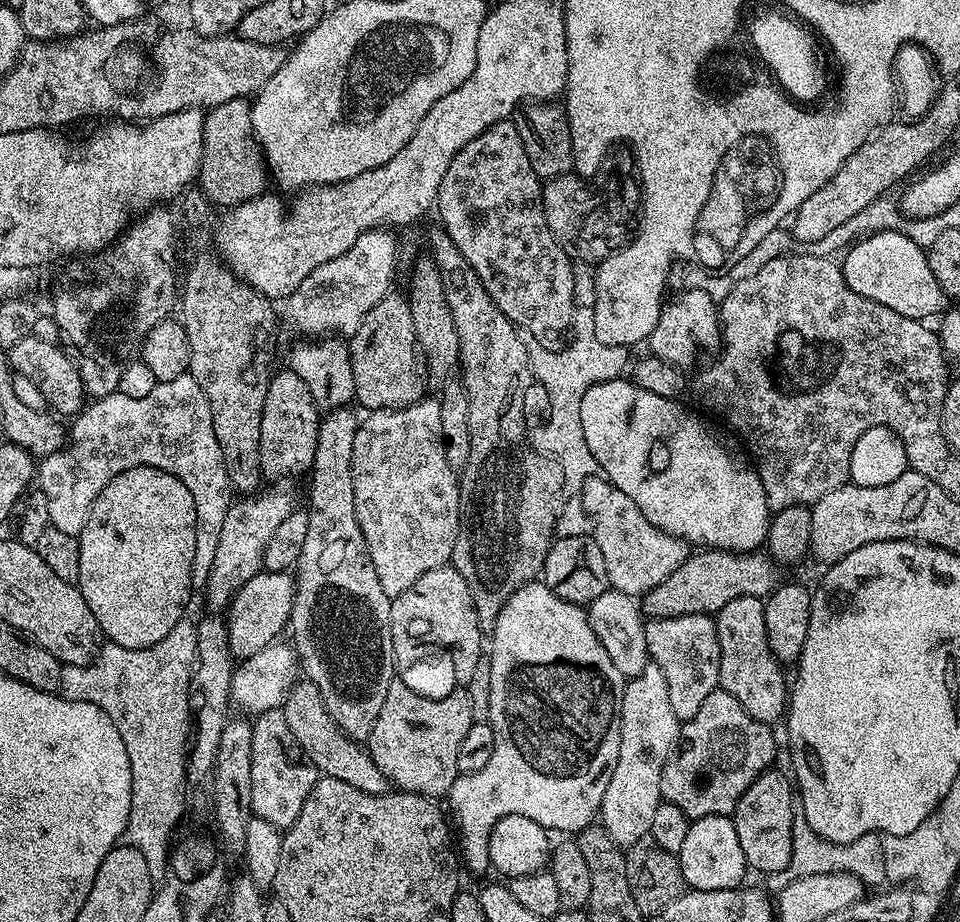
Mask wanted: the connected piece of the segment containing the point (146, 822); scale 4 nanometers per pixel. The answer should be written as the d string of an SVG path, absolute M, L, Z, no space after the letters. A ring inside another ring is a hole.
M185 618L177 622L168 639L155 648L123 648L108 642L105 648L103 645L97 651L91 664L66 664L60 669L59 695L69 700L90 702L101 708L112 719L114 726L118 726L122 742L126 742L132 775L132 797L122 840L141 852L156 878L165 875L170 849L177 835L176 827L184 816L184 784L188 780L190 725L193 723L192 710L188 707L188 690L194 667L196 639L196 629L190 620Z

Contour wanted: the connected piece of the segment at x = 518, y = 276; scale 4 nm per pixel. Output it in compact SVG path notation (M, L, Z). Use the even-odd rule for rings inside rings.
M511 119L499 120L494 126L490 126L482 134L478 134L478 138L474 138L474 142L462 146L462 150L458 150L454 162L450 162L450 170L446 170L446 178L442 178L442 186L438 190L434 208L437 213L440 211L440 220L444 223L443 231L454 242L456 249L464 255L465 262L478 274L478 278L482 282L486 294L490 294L494 306L498 306L498 310L502 310L502 314L506 314L508 321L515 324L517 329L523 330L529 337L540 340L544 345L551 345L554 342L552 340L558 339L563 332L567 333L572 327L574 315L572 303L576 300L576 272L572 269L574 261L555 240L554 234L546 222L542 181L537 176L534 166L530 166L530 158L526 158L526 146L520 137L519 127L512 123Z

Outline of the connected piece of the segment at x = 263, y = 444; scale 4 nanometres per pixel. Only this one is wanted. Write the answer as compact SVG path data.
M284 370L284 372L277 371L275 375L273 375L272 381L270 382L270 386L268 387L268 393L266 394L266 406L262 406L262 434L260 435L260 471L263 473L265 477L268 476L269 481L272 482L280 482L283 476L300 476L309 471L312 467L312 463L314 462L314 454L316 453L316 443L318 442L318 430L320 429L320 421L322 419L321 413L318 411L316 407L316 403L314 402L314 398L310 398L310 389L306 387L306 382L302 382L302 378L298 378L298 374L294 374L290 370Z

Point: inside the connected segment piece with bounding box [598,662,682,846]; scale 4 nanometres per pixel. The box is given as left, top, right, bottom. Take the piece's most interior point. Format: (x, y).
(649, 730)

